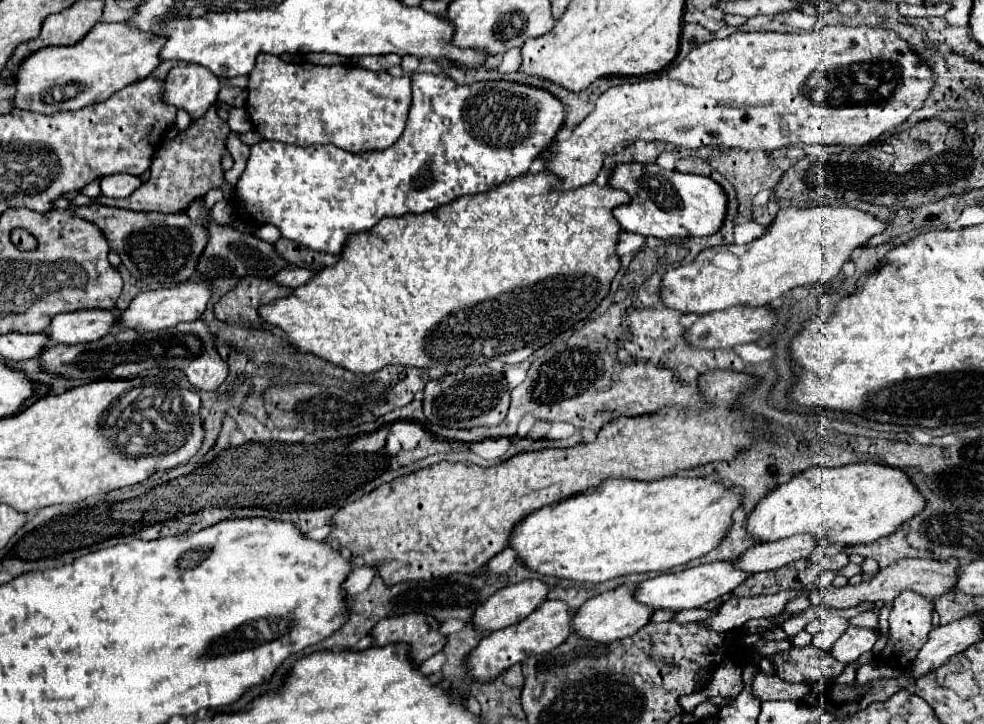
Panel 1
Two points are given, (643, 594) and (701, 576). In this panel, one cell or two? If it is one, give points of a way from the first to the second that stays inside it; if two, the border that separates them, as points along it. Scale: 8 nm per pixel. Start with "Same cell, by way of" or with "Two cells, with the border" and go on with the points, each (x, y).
Same cell, by way of (672, 584)

